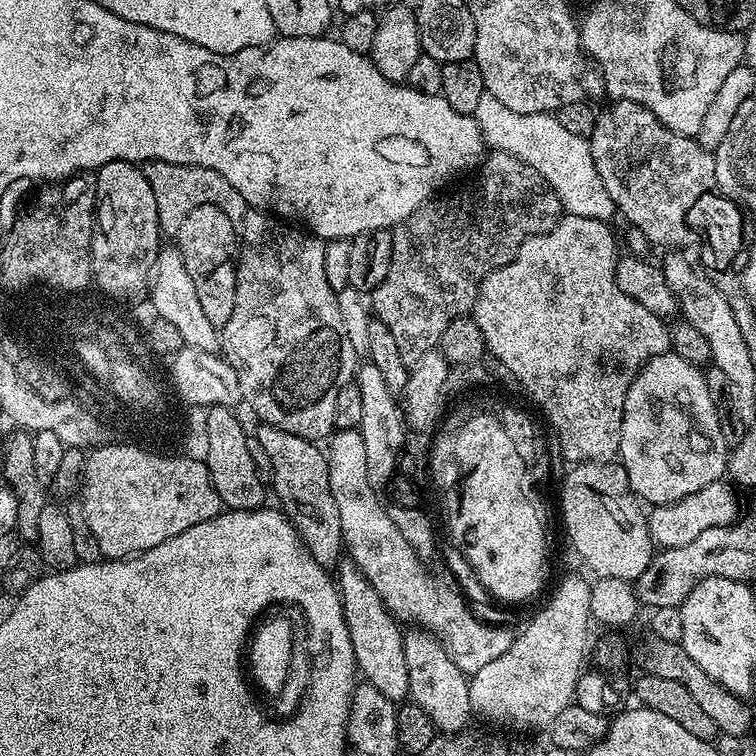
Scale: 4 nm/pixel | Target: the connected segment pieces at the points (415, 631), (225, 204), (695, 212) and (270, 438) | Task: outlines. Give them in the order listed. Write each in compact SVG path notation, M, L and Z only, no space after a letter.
M412 626L404 632L406 670L408 671L408 696L430 718L437 733L461 732L469 727L474 713L470 706L469 677L450 658L443 644L427 630Z
M149 160L143 165L143 169L146 182L150 182L150 190L154 190L154 202L158 202L158 222L165 237L175 238L180 233L182 222L186 222L186 214L190 214L194 206L218 206L218 210L222 210L236 222L248 213L249 206L242 198L242 194L238 194L238 190L234 190L234 186L230 186L230 182L226 182L226 178L222 178L222 174L214 170L157 160Z
M617 100L609 105L609 108L601 107L597 111L594 134L587 139L594 166L606 186L606 193L613 200L615 211L624 215L631 227L642 230L649 245L665 244L665 249L679 250L694 258L695 263L709 273L726 271L735 262L736 255L738 260L745 247L745 213L739 204L720 193L716 184L715 155L695 138L670 130L638 102Z
M261 423L259 427L254 432L254 439L262 442L273 466L270 488L271 491L276 491L276 496L280 499L279 511L288 517L300 536L305 552L311 554L314 562L323 566L339 565L344 546L342 522L338 518L334 494L330 494L330 470L325 449L319 443L298 438L298 434L278 430L278 426Z

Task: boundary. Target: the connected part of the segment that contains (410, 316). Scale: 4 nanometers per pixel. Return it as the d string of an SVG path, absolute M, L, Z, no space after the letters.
M492 150L481 159L478 165L478 172L481 172L481 176L469 188L464 188L461 192L452 192L449 196L440 194L431 200L427 200L418 210L414 210L414 214L410 214L401 224L391 229L392 257L390 258L390 270L386 270L386 278L382 278L382 282L370 294L370 312L375 319L381 320L384 323L386 330L390 330L394 343L398 345L399 352L405 358L415 358L435 349L442 338L442 330L446 330L446 326L450 326L450 322L454 322L454 318L471 313L480 293L480 283L491 272L510 263L518 254L522 242L526 242L531 236L546 234L550 230L554 230L554 226L560 221L562 209L557 194L555 194L549 182L546 182L542 174L538 170L532 169L526 161L520 161L508 153Z

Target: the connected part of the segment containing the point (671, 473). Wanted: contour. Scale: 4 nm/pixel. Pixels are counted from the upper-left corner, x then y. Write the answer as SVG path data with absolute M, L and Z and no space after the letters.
M671 350L662 353L660 356L653 356L652 359L646 361L641 367L640 373L630 381L626 390L624 413L622 414L622 438L620 439L620 451L618 453L619 463L623 464L626 474L630 478L630 486L637 497L648 506L678 502L682 498L686 498L686 494L694 494L694 490L702 490L702 486L721 479L726 472L729 451L730 446L722 438L722 430L718 426L718 414L714 406L714 398L710 398L710 390L704 381L703 371L697 365L686 362L686 358L682 358L678 353Z

